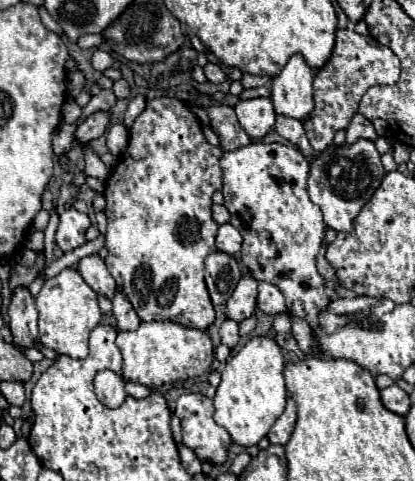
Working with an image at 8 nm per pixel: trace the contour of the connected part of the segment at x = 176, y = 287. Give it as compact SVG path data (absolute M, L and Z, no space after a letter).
M162 97L162 99L152 99L146 103L146 109L138 115L134 127L130 129L130 141L128 141L128 149L124 151L124 155L120 157L118 165L112 169L112 173L106 179L106 217L108 217L108 229L106 229L106 247L108 247L108 257L104 259L108 265L108 271L112 273L112 277L116 279L118 287L122 289L122 293L126 295L126 299L132 303L134 311L138 313L138 317L142 321L172 321L178 323L182 327L194 327L194 329L208 329L214 319L214 307L210 301L210 295L206 291L206 283L204 283L204 259L216 251L216 229L218 225L212 219L212 193L216 189L222 187L222 171L220 171L220 157L222 157L222 149L220 147L212 147L202 131L200 125L196 121L196 117L188 111L188 107L180 101L180 99L170 99L170 97Z

